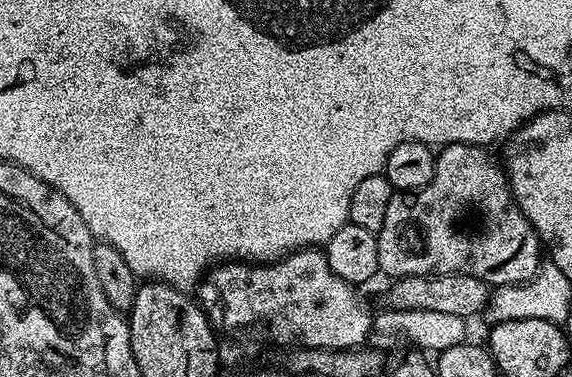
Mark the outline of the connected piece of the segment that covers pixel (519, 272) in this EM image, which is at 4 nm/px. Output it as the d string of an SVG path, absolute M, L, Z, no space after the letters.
M451 144L440 147L435 164L435 176L431 176L431 184L416 192L394 192L391 196L391 204L387 204L387 213L383 220L383 228L376 231L379 244L379 271L382 275L390 274L390 279L396 280L407 276L423 276L424 274L466 274L475 276L479 280L489 283L490 287L517 286L527 283L536 277L543 263L543 247L540 238L537 237L535 228L523 216L519 204L513 199L513 190L509 187L509 177L506 176L502 163L497 162L489 155L488 149L480 146L468 146L467 144Z

